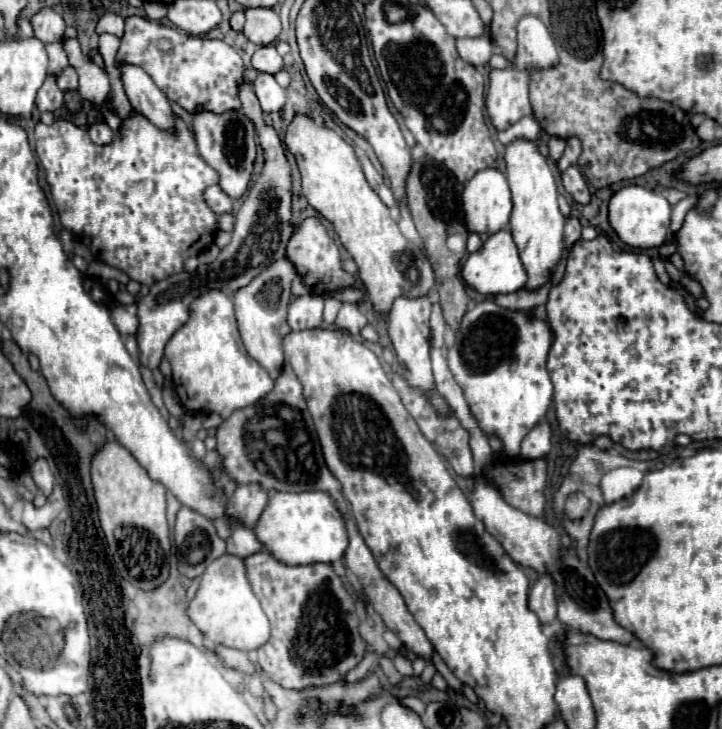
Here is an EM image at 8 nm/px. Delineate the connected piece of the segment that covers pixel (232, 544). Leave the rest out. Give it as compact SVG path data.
M236 526L228 538L228 546L226 546L226 552L232 554L232 556L250 556L254 552L262 550L262 544L258 542L254 530L250 528L244 528L244 526Z

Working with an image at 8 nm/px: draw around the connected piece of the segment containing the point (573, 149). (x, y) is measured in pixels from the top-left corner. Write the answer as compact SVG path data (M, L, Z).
M568 138L568 140L566 140L566 150L564 150L562 158L558 160L558 172L562 172L562 170L566 170L568 166L576 164L578 158L580 158L580 152L582 152L580 140L578 140L578 138Z

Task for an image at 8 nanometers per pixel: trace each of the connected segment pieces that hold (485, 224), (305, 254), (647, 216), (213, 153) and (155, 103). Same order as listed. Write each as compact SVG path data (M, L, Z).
M486 168L480 170L464 188L462 194L462 206L464 206L464 224L468 226L468 232L476 234L494 234L496 230L502 230L508 226L510 212L512 212L512 198L508 190L508 182L504 172L498 168Z
M320 218L302 220L300 228L292 234L292 238L288 242L286 258L296 266L296 272L302 278L304 286L310 290L310 294L324 296L324 294L330 294L330 292L336 292L342 288L350 288L356 282L356 278L342 268L340 250L336 246L336 242L332 240L332 236L328 234L326 226L320 222Z
M624 186L620 188L608 204L608 222L618 234L618 238L632 248L658 248L664 244L670 228L670 204L664 196L642 188L642 186Z
M200 110L194 114L194 138L198 144L198 154L204 158L208 166L212 166L220 180L218 186L230 196L240 198L248 192L250 176L256 158L256 142L254 142L254 124L242 112L224 112L212 114Z
M128 66L122 68L122 82L126 96L132 104L132 108L148 118L156 128L160 130L174 130L174 112L170 106L170 100L162 94L162 90L152 82L152 78L140 68L140 66Z

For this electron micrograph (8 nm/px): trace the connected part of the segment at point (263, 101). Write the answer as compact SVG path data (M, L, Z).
M258 74L254 82L254 92L260 102L262 112L280 112L286 102L286 92L278 86L272 74Z

